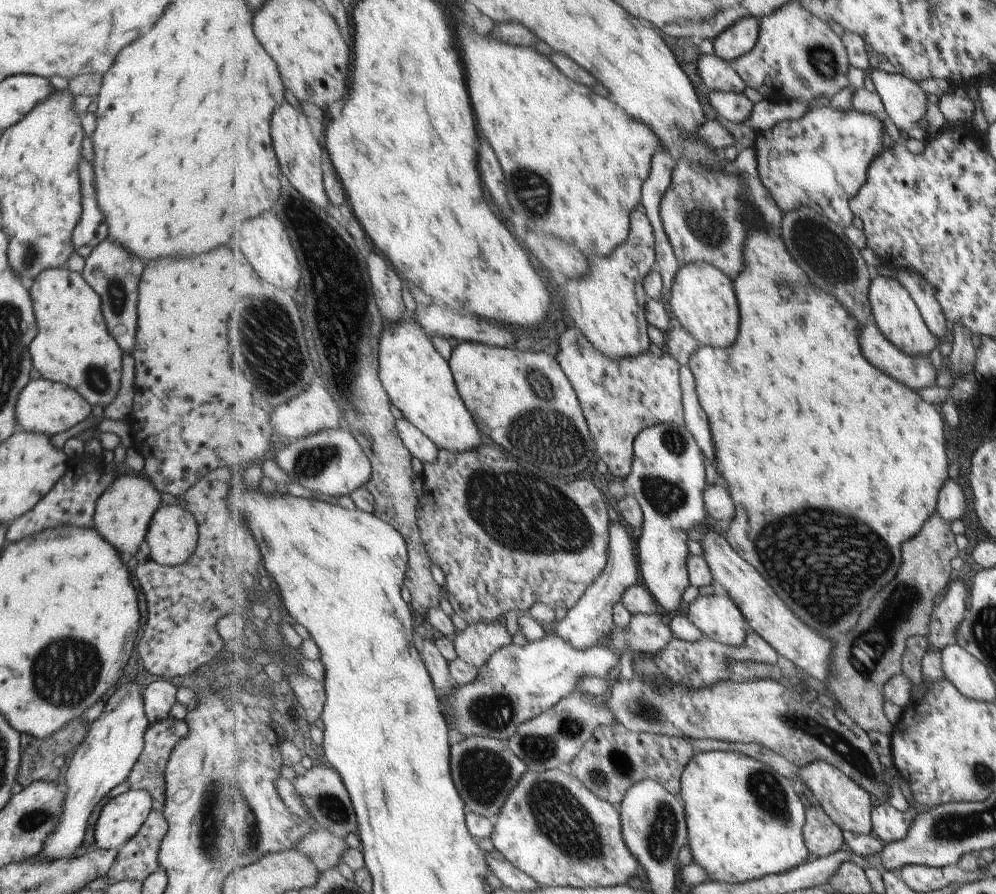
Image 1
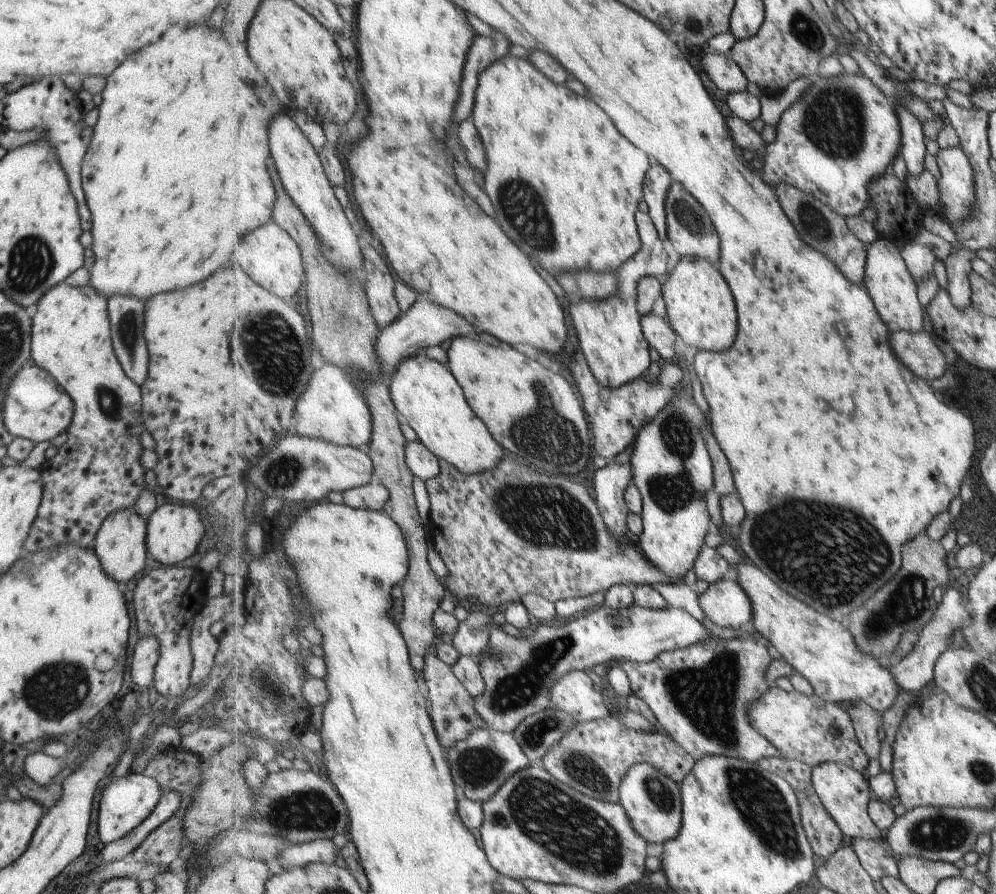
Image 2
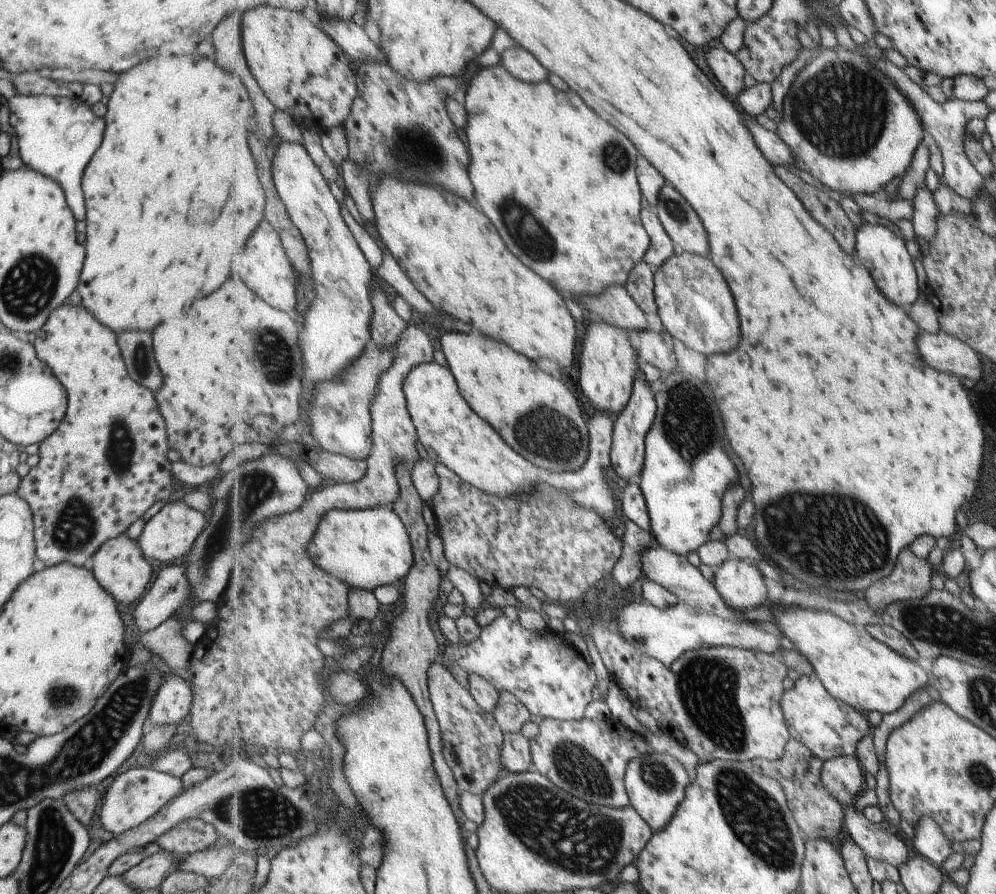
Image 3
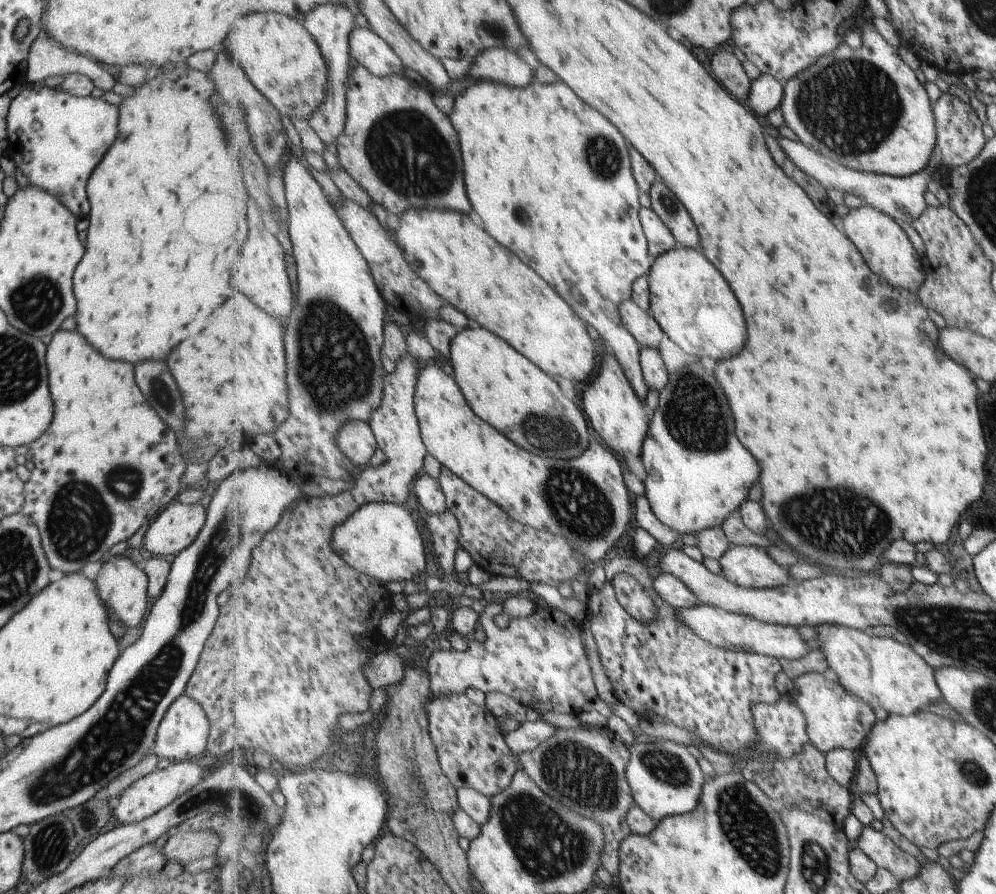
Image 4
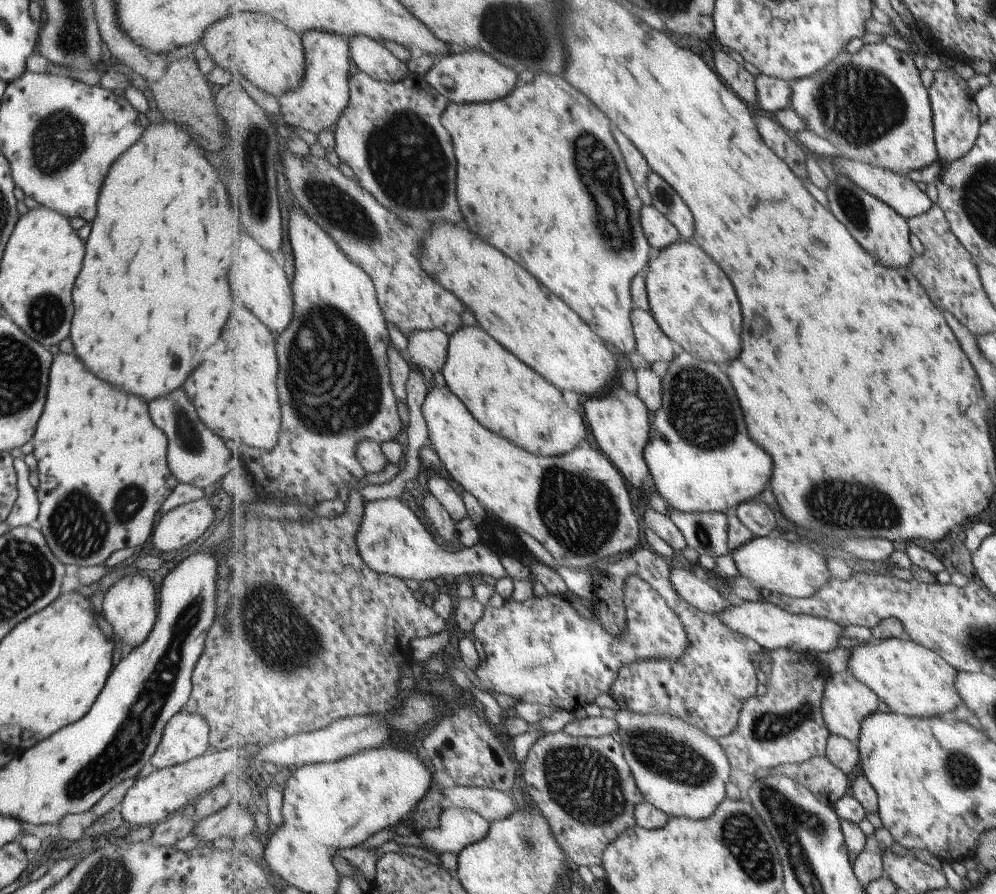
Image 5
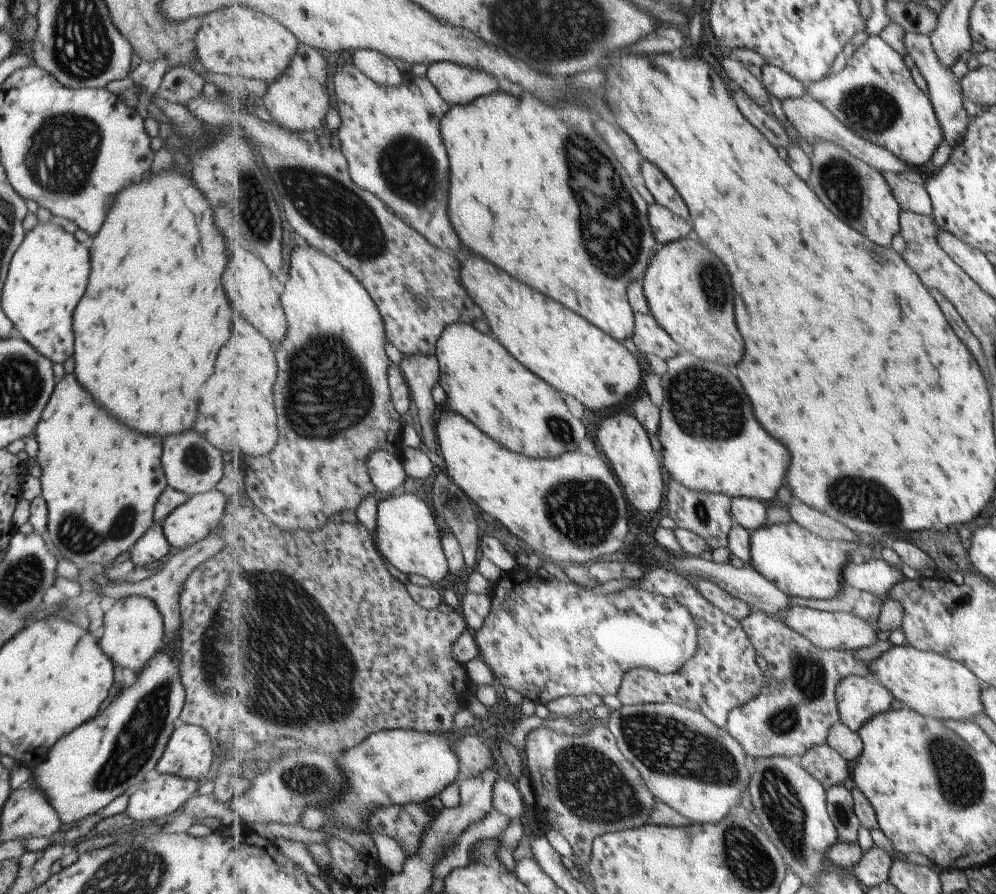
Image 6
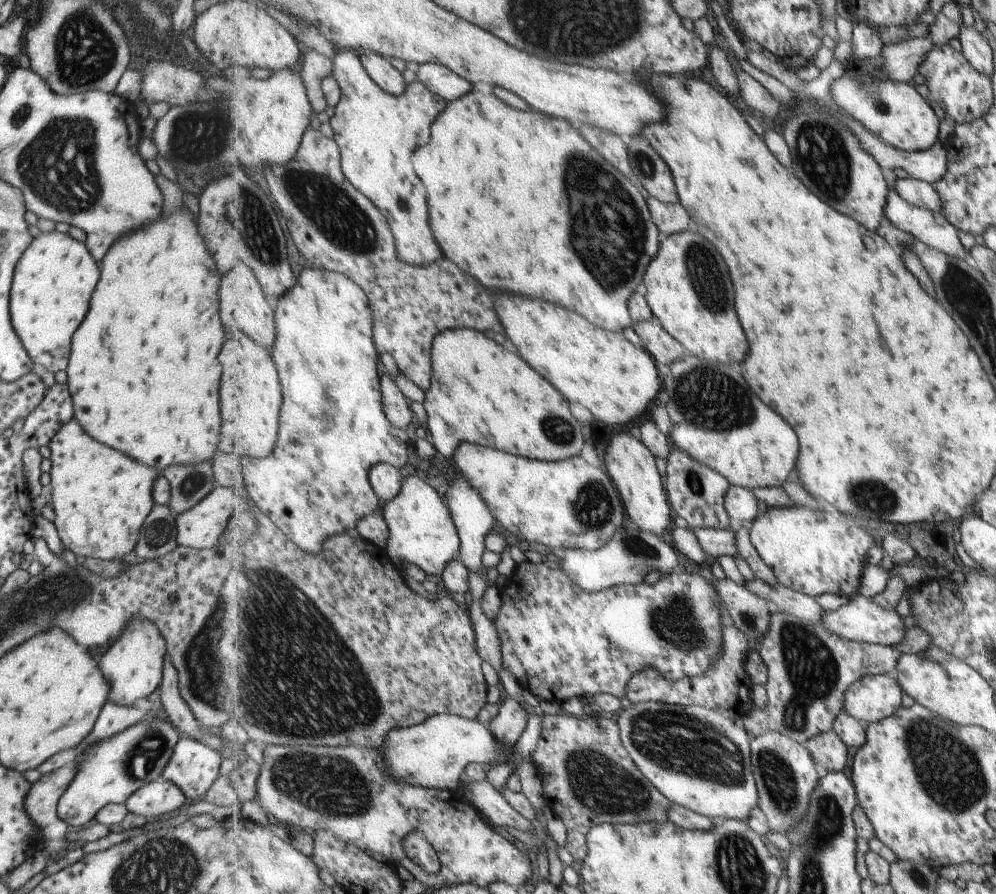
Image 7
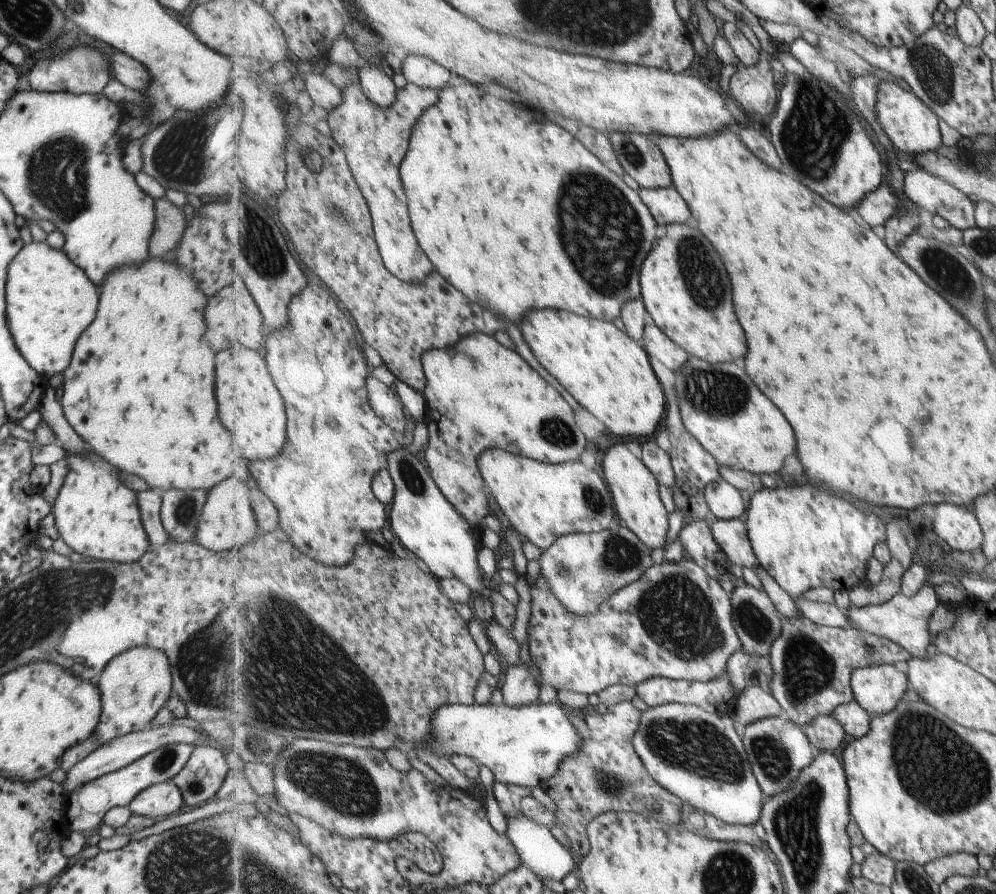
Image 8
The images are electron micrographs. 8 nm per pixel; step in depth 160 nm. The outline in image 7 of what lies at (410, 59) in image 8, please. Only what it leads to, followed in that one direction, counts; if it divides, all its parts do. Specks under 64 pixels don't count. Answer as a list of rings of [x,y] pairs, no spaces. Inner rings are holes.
[[[439,62],[419,66],[418,79],[427,88],[447,101],[456,101],[475,90],[470,80],[459,76],[451,67]]]

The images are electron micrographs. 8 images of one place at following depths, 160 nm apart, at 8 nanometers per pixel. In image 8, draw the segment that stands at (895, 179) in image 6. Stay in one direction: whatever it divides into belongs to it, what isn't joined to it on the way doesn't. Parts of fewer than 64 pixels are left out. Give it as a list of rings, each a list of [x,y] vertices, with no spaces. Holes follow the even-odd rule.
[[[921,169],[907,171],[902,191],[925,217],[937,214],[962,232],[974,226],[974,203],[943,179]]]

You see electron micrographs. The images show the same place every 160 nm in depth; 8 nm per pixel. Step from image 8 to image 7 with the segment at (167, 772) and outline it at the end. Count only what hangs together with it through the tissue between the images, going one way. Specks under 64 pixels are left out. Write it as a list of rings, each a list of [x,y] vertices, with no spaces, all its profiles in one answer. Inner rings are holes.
[[[147,712],[139,722],[91,744],[75,760],[78,762],[75,774],[56,804],[57,816],[66,825],[81,826],[94,818],[102,806],[124,803],[132,792],[159,778],[178,737],[169,720],[152,717]]]

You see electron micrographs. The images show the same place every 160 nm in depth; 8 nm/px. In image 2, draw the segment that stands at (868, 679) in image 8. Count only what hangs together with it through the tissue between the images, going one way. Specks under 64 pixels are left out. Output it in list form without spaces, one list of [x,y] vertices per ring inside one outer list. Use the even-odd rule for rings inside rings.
[[[775,685],[768,688],[767,692],[754,705],[750,706],[750,723],[756,731],[765,735],[778,749],[781,756],[786,759],[795,759],[815,768],[824,762],[840,762],[847,766],[855,767],[855,770],[866,774],[869,766],[870,756],[862,747],[854,727],[853,718],[845,705],[829,703],[825,700],[818,700],[815,695],[804,696],[794,689],[793,691],[783,690]]]

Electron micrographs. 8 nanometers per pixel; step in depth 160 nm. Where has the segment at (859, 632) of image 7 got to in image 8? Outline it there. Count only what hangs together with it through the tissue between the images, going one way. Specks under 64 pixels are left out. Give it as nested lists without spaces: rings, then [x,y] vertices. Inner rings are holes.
[[[924,584],[911,598],[902,596],[899,592],[890,601],[880,605],[858,607],[851,604],[845,610],[845,614],[852,622],[853,628],[887,638],[895,642],[897,646],[903,647],[903,650],[911,650],[913,656],[919,656],[923,648],[932,652],[933,637],[930,636],[926,624],[937,604],[933,586]]]

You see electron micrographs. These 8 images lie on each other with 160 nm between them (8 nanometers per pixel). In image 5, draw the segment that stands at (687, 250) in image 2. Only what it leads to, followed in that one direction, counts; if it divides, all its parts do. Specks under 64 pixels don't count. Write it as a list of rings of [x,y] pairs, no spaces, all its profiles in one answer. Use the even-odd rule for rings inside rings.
[[[651,172],[647,182],[652,197],[652,204],[655,205],[675,226],[679,226],[679,232],[683,238],[695,236],[695,220],[689,206],[683,202],[683,198],[657,174]]]

